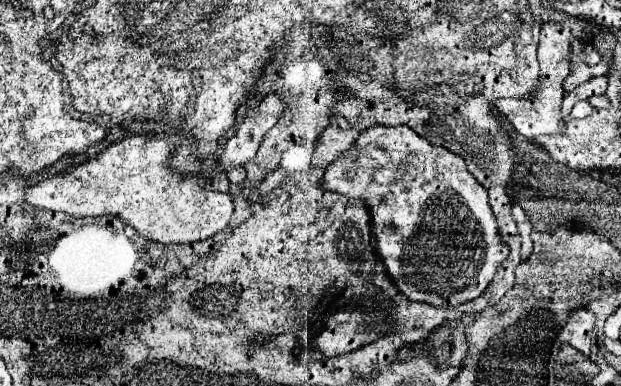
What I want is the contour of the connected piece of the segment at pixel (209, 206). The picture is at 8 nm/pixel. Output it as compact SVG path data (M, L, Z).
M146 135L138 137L126 137L120 143L114 143L104 149L96 159L82 163L74 167L70 173L62 173L58 177L48 177L36 185L32 185L26 191L26 201L36 207L44 207L50 211L62 211L72 217L102 217L110 215L132 229L138 231L144 239L156 241L156 243L196 243L210 239L218 231L224 231L232 219L234 213L234 201L232 197L226 197L226 193L214 193L204 191L204 185L200 179L194 177L182 177L172 173L164 163L170 155L170 151L176 147L176 135L158 135L154 139Z

